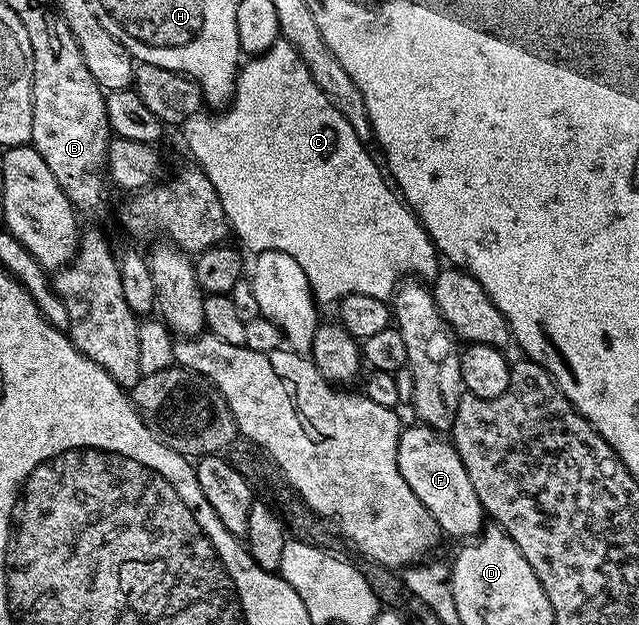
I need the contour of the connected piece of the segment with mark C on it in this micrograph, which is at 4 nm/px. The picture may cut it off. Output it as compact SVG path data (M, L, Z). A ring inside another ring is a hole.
M284 40L277 41L266 54L258 54L250 57L240 67L237 76L237 85L233 92L231 105L218 118L212 118L206 112L199 112L186 120L183 133L185 133L185 146L193 153L196 165L211 180L211 188L215 188L215 196L219 196L219 204L225 213L225 219L229 221L230 231L242 242L240 245L246 251L254 250L257 256L265 256L268 250L274 250L274 255L284 256L292 260L307 276L310 286L313 288L316 301L324 304L336 303L348 294L362 294L363 296L375 296L386 300L392 299L398 289L400 280L404 274L414 274L417 280L432 280L439 273L439 255L437 247L429 239L429 233L417 221L416 214L405 205L400 193L391 185L390 179L383 173L382 167L365 151L366 143L357 135L355 128L339 116L339 108L335 108L323 96L319 84L311 80L311 72L307 72L307 64L303 64L297 57L295 48Z

